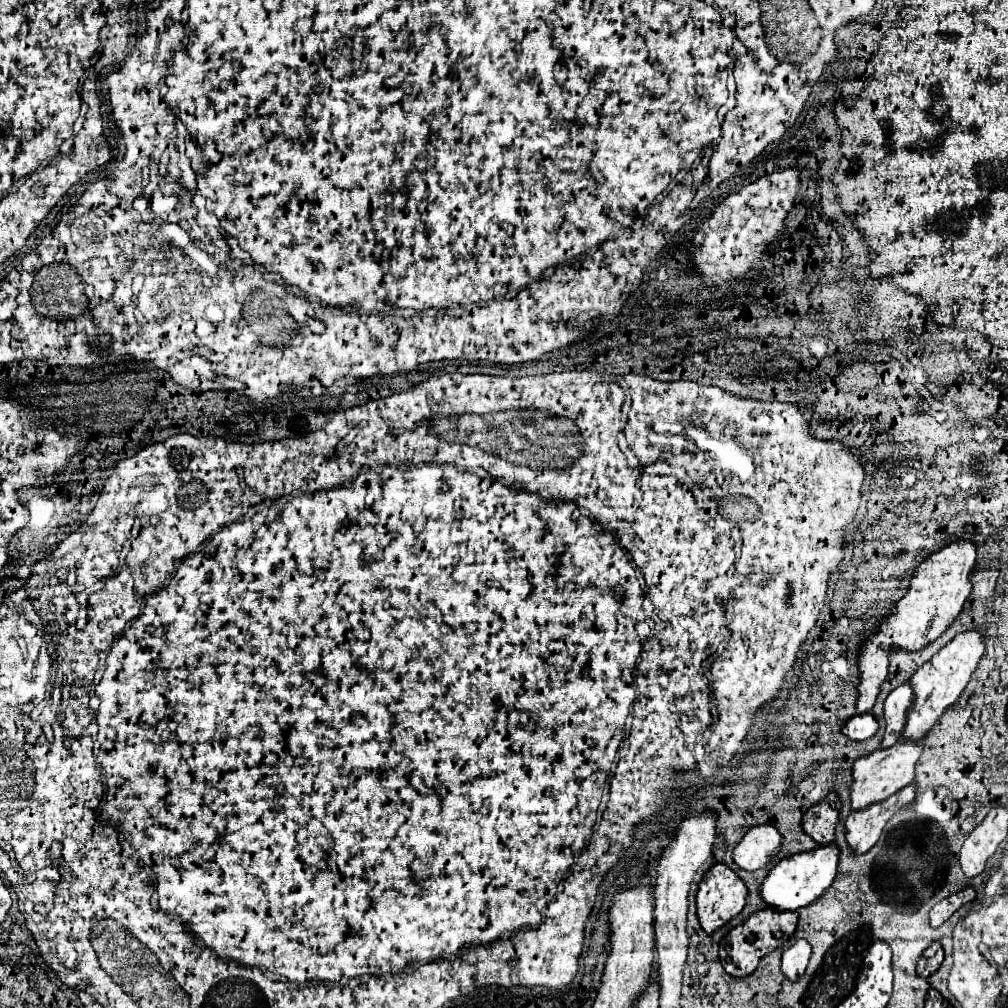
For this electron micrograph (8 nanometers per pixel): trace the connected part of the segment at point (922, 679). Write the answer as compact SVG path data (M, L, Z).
M969 629L953 637L951 643L947 643L937 655L933 655L923 667L919 667L913 677L911 685L915 691L915 701L913 707L907 713L907 723L903 729L905 739L921 739L925 733L935 725L935 721L945 713L945 709L957 701L961 691L965 689L967 681L971 679L973 671L977 669L983 653L985 653L985 643L983 643L983 631L981 629Z

